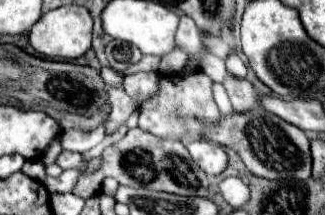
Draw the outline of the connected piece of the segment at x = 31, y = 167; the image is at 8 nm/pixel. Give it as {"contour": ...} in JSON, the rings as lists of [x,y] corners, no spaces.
{"contour":[[[27,160],[27,162],[25,162],[25,166],[23,166],[23,172],[25,172],[27,176],[31,176],[31,178],[39,180],[39,182],[43,182],[43,180],[45,180],[45,164],[43,164],[41,160],[37,160],[37,162]]]}

